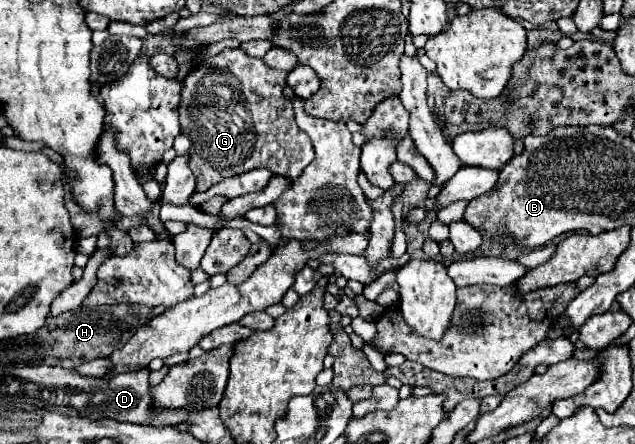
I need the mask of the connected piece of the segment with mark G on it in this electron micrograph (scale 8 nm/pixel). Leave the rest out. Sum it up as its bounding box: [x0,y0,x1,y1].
[178,48,314,192]

